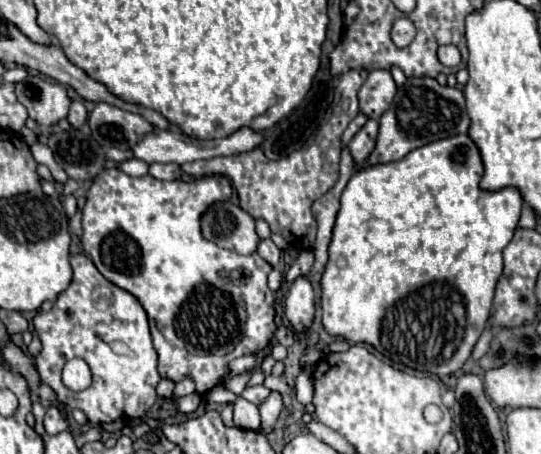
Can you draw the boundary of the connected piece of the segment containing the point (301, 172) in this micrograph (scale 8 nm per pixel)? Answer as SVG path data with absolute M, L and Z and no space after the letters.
M349 70L337 78L335 100L341 112L331 112L329 120L321 124L315 140L301 150L291 152L287 158L271 162L261 150L253 150L239 156L223 156L215 160L197 160L183 164L183 172L195 178L203 176L227 176L233 190L239 196L239 206L253 218L263 218L271 226L271 232L281 234L291 246L299 250L311 250L315 244L317 224L311 214L311 204L321 198L339 178L339 154L341 154L341 134L347 124L359 114L357 92L367 78L367 70Z

